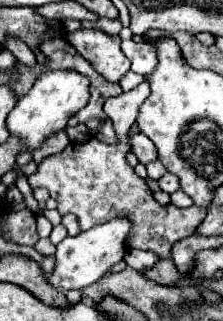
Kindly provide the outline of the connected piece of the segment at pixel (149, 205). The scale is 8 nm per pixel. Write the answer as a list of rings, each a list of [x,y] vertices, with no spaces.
[[[146,82],[136,86],[134,90],[120,94],[116,98],[108,98],[104,104],[104,112],[112,120],[114,132],[118,134],[118,144],[106,144],[96,138],[90,138],[86,144],[68,144],[60,154],[48,156],[40,162],[38,172],[28,178],[32,188],[48,188],[50,196],[58,202],[58,212],[64,214],[76,214],[80,220],[80,228],[88,230],[96,224],[104,224],[112,220],[114,216],[126,216],[132,224],[130,238],[126,238],[126,246],[140,248],[140,250],[152,250],[160,258],[172,256],[172,246],[194,234],[200,222],[206,218],[206,210],[198,206],[190,208],[176,208],[174,204],[160,206],[154,198],[150,188],[146,186],[146,180],[138,178],[132,170],[132,166],[126,162],[126,152],[130,150],[130,144],[126,142],[126,134],[136,122],[138,108],[150,94],[150,88]]]

